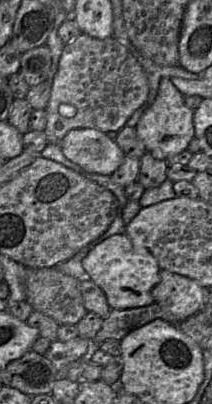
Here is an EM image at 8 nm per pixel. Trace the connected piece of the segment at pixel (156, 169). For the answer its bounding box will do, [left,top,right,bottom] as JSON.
[137,149,193,190]

